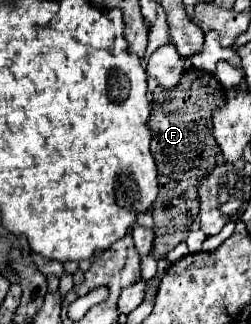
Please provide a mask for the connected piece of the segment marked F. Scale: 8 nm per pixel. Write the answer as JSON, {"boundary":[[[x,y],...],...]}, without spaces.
{"boundary":[[[191,67],[183,73],[179,85],[175,87],[179,91],[173,91],[173,95],[167,95],[161,103],[153,103],[149,119],[149,127],[153,131],[151,155],[157,165],[161,187],[157,199],[151,205],[151,213],[155,219],[155,241],[151,257],[157,261],[163,259],[181,241],[177,233],[189,231],[199,215],[197,185],[205,177],[205,173],[211,173],[219,157],[219,145],[211,131],[211,113],[225,103],[223,85],[209,71]]]}

